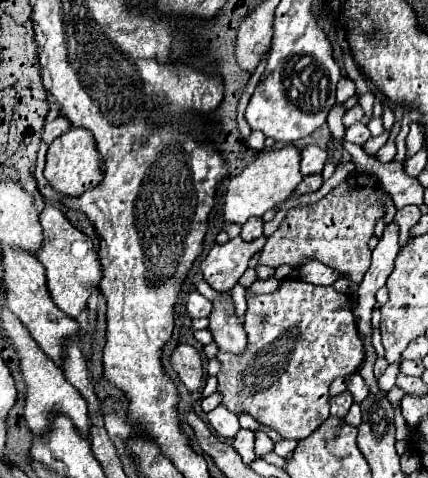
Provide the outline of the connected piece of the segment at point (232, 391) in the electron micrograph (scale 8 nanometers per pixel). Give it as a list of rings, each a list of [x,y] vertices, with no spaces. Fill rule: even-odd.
[[[286,277],[276,291],[248,297],[244,329],[248,331],[248,347],[244,349],[244,355],[228,355],[224,351],[218,351],[216,355],[222,363],[218,373],[218,391],[224,397],[222,403],[234,413],[250,413],[258,423],[276,429],[284,439],[306,439],[330,417],[330,383],[336,377],[354,373],[364,359],[364,347],[354,323],[350,295],[338,293],[334,287],[318,287]]]

